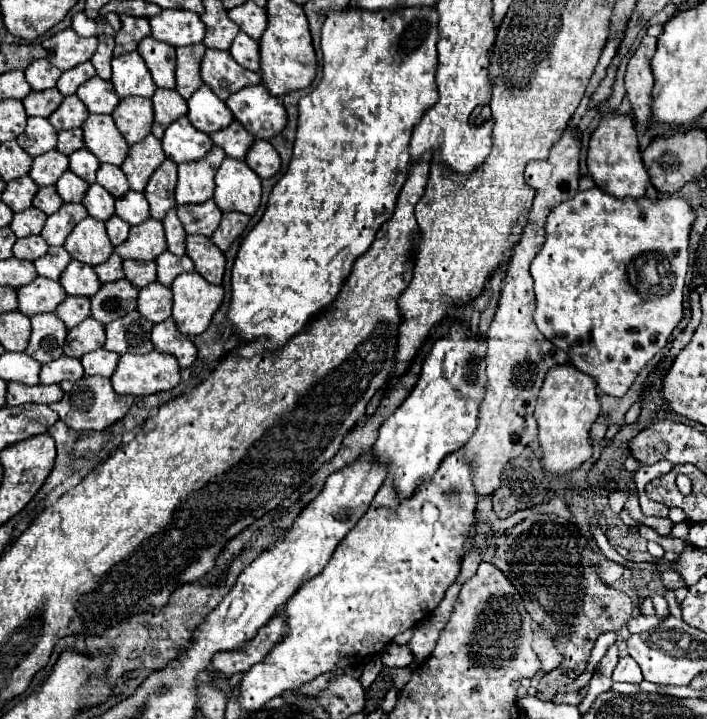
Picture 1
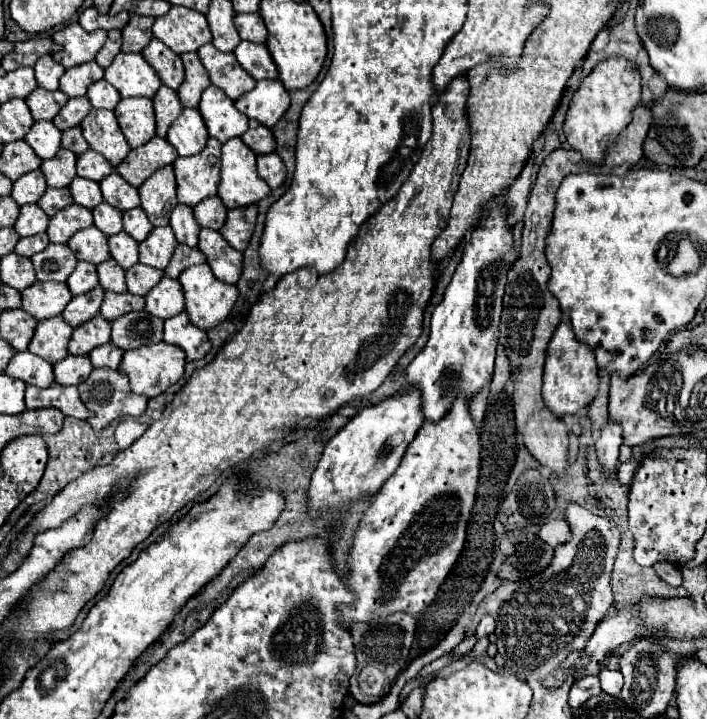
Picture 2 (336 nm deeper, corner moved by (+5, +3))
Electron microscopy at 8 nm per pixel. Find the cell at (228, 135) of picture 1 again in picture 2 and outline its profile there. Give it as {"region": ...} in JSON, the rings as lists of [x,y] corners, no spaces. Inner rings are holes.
{"region":[[[249,120],[249,130],[241,136],[241,140],[255,152],[255,154],[269,154],[275,152],[275,138],[271,130],[257,120]]]}

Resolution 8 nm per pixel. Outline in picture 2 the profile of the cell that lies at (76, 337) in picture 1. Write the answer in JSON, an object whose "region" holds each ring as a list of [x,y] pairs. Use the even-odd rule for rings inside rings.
{"region":[[[97,314],[89,322],[73,330],[69,354],[89,354],[93,348],[107,344],[109,340],[111,340],[111,324],[101,314]]]}

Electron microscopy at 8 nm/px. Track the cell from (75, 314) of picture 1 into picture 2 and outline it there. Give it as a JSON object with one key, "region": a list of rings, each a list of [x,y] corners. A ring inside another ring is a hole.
{"region":[[[101,286],[93,288],[91,292],[87,292],[83,296],[73,296],[71,302],[67,304],[67,308],[61,314],[63,320],[69,322],[69,326],[73,326],[73,328],[85,324],[89,318],[99,314],[103,296],[105,296],[105,290]]]}

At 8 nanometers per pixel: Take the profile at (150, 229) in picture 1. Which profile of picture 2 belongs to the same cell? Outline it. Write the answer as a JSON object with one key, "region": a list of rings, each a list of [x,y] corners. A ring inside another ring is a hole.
{"region":[[[171,226],[153,228],[151,234],[139,244],[139,262],[153,266],[157,270],[165,270],[165,266],[173,256],[175,246],[177,240]]]}

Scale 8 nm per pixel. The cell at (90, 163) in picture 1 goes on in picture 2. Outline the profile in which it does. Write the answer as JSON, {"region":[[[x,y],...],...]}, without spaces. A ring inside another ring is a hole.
{"region":[[[87,150],[85,154],[77,156],[77,174],[81,178],[101,182],[111,172],[113,172],[113,166],[101,154],[97,154],[95,150]]]}

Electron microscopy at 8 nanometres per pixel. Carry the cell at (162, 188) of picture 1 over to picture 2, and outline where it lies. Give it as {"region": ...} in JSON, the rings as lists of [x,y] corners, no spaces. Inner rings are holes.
{"region":[[[171,166],[157,170],[147,178],[141,188],[141,208],[147,212],[153,226],[167,226],[171,210],[177,204],[175,198],[175,174]]]}

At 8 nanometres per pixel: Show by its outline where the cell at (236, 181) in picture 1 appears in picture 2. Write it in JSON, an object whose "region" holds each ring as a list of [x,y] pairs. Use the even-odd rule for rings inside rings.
{"region":[[[241,138],[223,144],[219,198],[227,208],[257,204],[271,192],[267,182],[257,174],[255,158]]]}

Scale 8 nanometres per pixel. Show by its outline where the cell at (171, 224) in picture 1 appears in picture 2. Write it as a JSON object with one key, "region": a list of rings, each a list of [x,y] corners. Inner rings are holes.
{"region":[[[177,204],[171,212],[171,228],[175,232],[177,242],[187,244],[189,248],[197,246],[201,226],[193,216],[193,208],[189,208],[187,204]]]}

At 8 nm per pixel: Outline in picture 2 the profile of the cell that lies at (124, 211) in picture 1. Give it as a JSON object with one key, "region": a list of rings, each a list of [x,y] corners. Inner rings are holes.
{"region":[[[133,208],[133,210],[123,212],[123,230],[129,236],[133,236],[137,242],[143,242],[153,230],[153,224],[149,222],[143,208]]]}

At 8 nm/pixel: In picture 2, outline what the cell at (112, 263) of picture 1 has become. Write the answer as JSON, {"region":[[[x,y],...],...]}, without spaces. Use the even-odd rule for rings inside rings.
{"region":[[[113,258],[101,262],[97,266],[97,272],[99,272],[99,284],[105,290],[111,290],[111,292],[127,292],[127,286],[125,286],[125,270],[121,266],[117,266],[117,262]]]}

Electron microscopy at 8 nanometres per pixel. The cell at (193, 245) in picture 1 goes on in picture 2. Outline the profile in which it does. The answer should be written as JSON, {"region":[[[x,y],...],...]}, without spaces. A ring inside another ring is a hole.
{"region":[[[203,228],[199,234],[199,250],[207,256],[213,274],[227,284],[235,284],[243,270],[243,254],[229,246],[221,232]]]}

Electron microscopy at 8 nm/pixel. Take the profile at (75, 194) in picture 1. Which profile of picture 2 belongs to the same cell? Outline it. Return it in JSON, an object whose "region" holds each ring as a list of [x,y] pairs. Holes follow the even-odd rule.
{"region":[[[75,178],[71,182],[71,194],[73,194],[73,200],[89,210],[93,210],[95,206],[99,206],[103,202],[103,194],[99,190],[99,184],[93,182],[93,180],[85,180],[85,178]]]}

